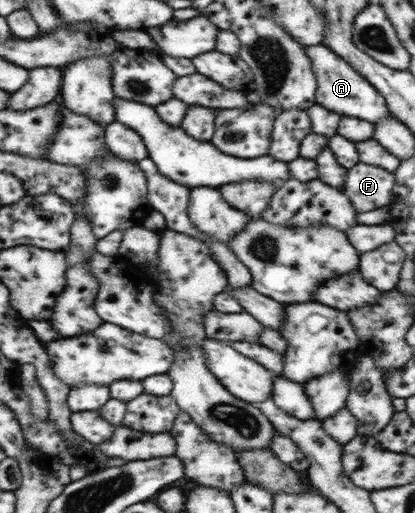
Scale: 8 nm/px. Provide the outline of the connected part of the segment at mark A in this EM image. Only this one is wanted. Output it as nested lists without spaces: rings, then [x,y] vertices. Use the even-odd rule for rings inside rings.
[[[322,44],[307,46],[305,53],[313,64],[313,73],[317,80],[317,105],[337,112],[342,116],[364,119],[372,124],[375,124],[381,118],[390,116],[391,112],[388,111],[384,97],[340,55],[332,52],[330,48]]]

